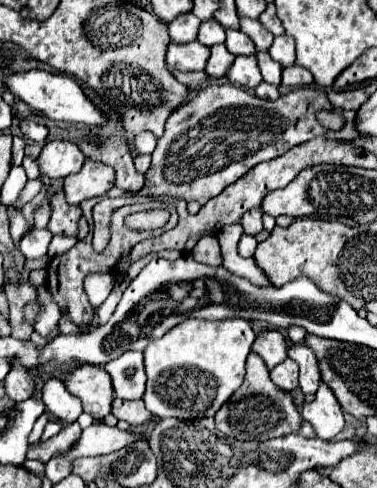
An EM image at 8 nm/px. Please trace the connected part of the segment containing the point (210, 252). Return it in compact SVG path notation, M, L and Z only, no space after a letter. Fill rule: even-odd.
M202 237L196 247L192 249L192 257L196 261L208 263L208 265L220 265L222 263L222 253L216 237Z

